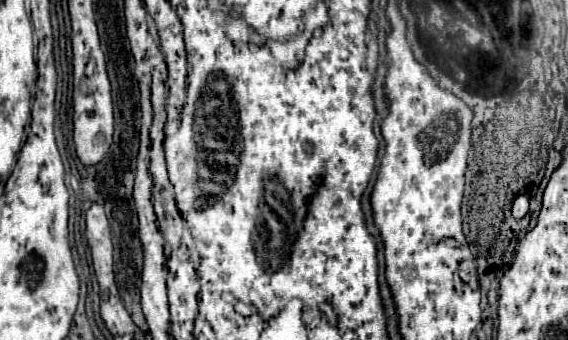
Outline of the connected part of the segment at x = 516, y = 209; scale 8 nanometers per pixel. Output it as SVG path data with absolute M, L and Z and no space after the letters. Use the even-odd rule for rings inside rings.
M519 195L513 201L513 217L515 219L523 219L529 213L529 197L527 195Z

